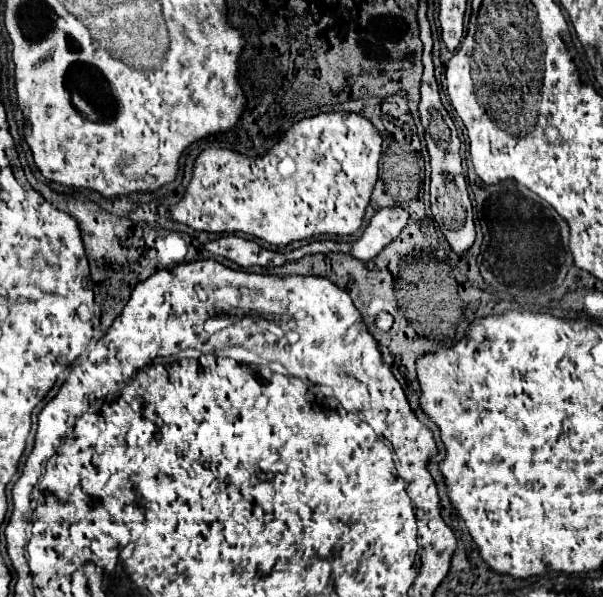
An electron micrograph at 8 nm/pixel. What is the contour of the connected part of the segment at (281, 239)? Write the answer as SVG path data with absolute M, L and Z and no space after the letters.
M320 113L292 125L284 137L264 155L246 157L228 149L208 147L194 163L194 177L180 203L172 207L172 219L208 233L246 233L270 245L288 245L314 235L352 235L360 229L378 179L382 137L378 129L358 113Z

